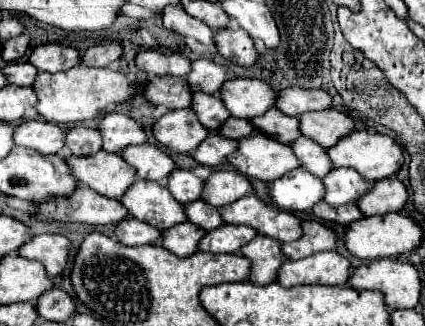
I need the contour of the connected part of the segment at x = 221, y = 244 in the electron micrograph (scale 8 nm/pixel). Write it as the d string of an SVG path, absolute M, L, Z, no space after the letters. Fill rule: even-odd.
M225 224L219 226L199 240L199 250L203 252L221 252L221 254L237 254L243 244L255 238L257 232L249 226L233 226Z

